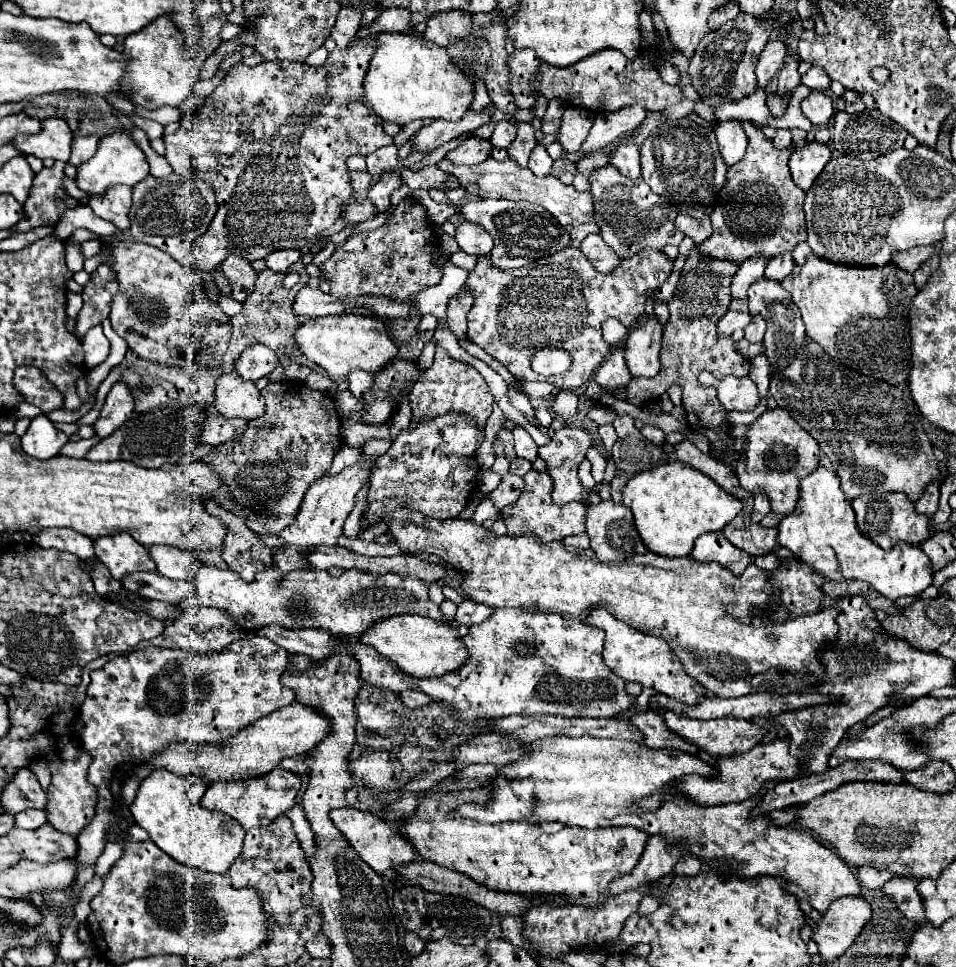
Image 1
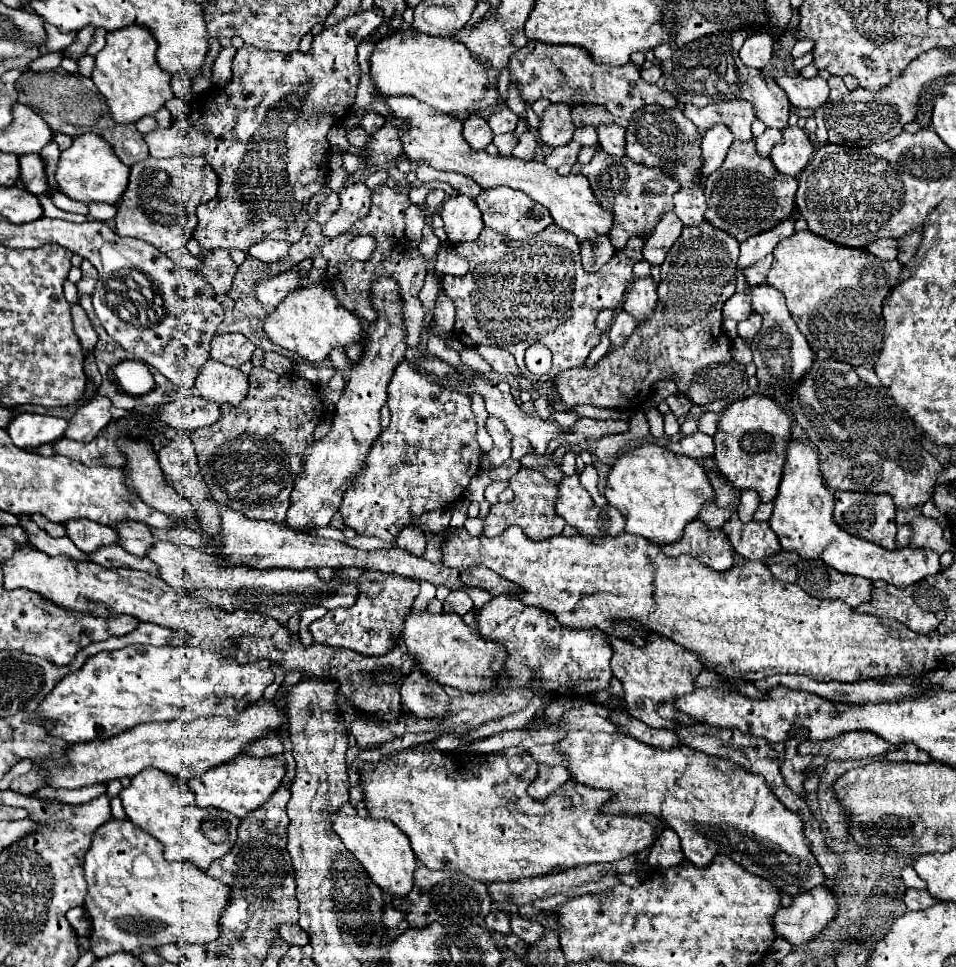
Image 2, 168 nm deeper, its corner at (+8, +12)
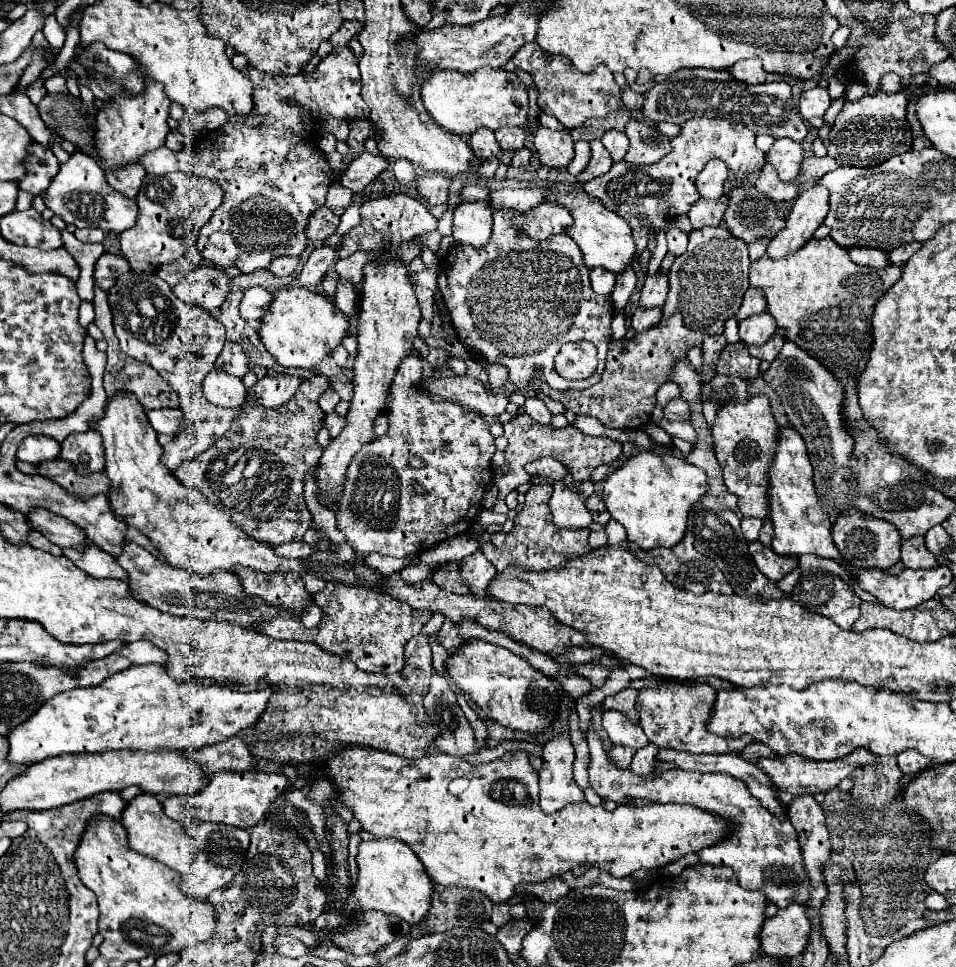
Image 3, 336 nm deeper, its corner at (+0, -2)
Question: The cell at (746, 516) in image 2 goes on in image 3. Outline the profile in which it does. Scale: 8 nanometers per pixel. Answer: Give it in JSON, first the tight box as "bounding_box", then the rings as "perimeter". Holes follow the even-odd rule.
{"bounding_box":[741,517,763,541],"perimeter":[[[745,517],[745,519],[741,521],[741,529],[743,529],[745,539],[747,539],[747,541],[757,541],[761,525],[763,525],[761,519],[747,519],[747,517]]]}

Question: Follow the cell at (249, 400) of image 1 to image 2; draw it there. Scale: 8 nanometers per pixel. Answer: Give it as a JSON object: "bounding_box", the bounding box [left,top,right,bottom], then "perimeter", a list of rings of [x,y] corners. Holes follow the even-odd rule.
{"bounding_box":[195,359,249,405],"perimeter":[[[209,359],[195,379],[195,389],[207,401],[239,405],[249,393],[249,377],[241,369]]]}

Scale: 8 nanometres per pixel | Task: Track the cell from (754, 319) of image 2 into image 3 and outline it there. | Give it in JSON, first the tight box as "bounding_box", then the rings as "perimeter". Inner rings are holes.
{"bounding_box":[749,335,785,363],"perimeter":[[[775,335],[763,347],[749,347],[749,353],[751,353],[751,357],[765,359],[765,361],[771,363],[771,359],[775,359],[775,355],[781,351],[783,343],[785,343],[785,339],[781,335]]]}

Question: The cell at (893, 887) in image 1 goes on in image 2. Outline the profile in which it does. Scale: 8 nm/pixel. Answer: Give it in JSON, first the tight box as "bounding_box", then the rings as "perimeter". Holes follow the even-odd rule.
{"bounding_box":[903,889,937,911],"perimeter":[[[907,889],[903,895],[903,903],[907,905],[907,911],[919,911],[935,905],[937,901],[925,889]]]}

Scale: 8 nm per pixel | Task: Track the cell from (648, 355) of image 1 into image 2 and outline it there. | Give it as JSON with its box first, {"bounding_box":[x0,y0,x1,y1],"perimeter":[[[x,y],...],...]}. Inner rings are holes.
{"bounding_box":[623,277,657,323],"perimeter":[[[651,277],[635,279],[625,297],[623,311],[631,313],[639,323],[645,323],[655,311],[655,303],[657,303],[657,285],[653,283],[653,279]]]}

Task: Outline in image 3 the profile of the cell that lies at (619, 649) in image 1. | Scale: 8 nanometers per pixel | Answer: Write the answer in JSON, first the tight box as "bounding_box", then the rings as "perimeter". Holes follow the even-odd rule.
{"bounding_box":[637,681,755,753],"perimeter":[[[665,681],[655,687],[647,687],[639,691],[637,711],[641,715],[641,727],[649,741],[659,749],[675,749],[687,753],[731,753],[741,751],[743,747],[755,743],[749,735],[739,739],[723,739],[707,731],[709,717],[713,715],[717,693],[709,685],[683,685]]]}

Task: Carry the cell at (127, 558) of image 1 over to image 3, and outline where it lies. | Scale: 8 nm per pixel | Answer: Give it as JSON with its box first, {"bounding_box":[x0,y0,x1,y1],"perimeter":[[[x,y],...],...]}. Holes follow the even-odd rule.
{"bounding_box":[27,509,87,547],"perimeter":[[[31,509],[27,513],[27,523],[31,525],[31,529],[43,533],[51,543],[55,543],[59,547],[87,545],[87,537],[83,535],[83,531],[79,531],[79,527],[75,527],[75,525],[71,525],[71,521],[67,521],[59,515],[51,515],[43,509]]]}

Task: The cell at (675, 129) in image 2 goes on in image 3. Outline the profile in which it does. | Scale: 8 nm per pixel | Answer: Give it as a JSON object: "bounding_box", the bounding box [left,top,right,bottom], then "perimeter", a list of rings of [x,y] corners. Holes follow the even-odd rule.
{"bounding_box":[625,119,669,163],"perimeter":[[[631,119],[625,125],[625,133],[629,137],[625,161],[629,163],[657,163],[667,153],[669,137],[661,135],[655,127]]]}

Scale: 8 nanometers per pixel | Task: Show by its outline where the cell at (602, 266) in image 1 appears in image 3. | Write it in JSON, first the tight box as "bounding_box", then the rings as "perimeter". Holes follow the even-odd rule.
{"bounding_box":[591,267,615,295],"perimeter":[[[597,267],[597,269],[591,269],[591,289],[599,295],[609,295],[613,291],[613,285],[615,285],[615,273],[603,269],[603,267]]]}

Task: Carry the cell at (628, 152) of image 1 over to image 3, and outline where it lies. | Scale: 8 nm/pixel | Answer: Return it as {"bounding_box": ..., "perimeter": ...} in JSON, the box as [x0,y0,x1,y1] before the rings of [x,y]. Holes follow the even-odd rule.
{"bounding_box":[601,129,629,161],"perimeter":[[[609,129],[603,133],[601,137],[601,143],[605,145],[605,149],[611,153],[611,159],[613,161],[621,161],[627,147],[629,147],[629,139],[623,131],[617,131],[617,129]]]}

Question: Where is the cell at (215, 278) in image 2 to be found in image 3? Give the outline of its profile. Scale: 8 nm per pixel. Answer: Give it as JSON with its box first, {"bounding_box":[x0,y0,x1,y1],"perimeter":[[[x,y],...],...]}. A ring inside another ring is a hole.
{"bounding_box":[171,265,231,313],"perimeter":[[[201,265],[171,289],[183,303],[197,305],[211,313],[221,307],[223,299],[227,299],[227,283],[231,283],[227,273],[213,265]]]}

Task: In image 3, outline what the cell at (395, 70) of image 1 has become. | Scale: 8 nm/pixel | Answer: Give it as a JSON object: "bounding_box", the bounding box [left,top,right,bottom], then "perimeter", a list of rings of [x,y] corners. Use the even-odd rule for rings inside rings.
{"bounding_box":[421,67,529,135],"perimeter":[[[481,67],[473,73],[459,73],[451,69],[431,71],[421,89],[421,101],[439,127],[457,135],[471,135],[479,127],[487,127],[491,131],[505,125],[523,127],[529,113],[527,87],[515,73],[493,67]]]}

